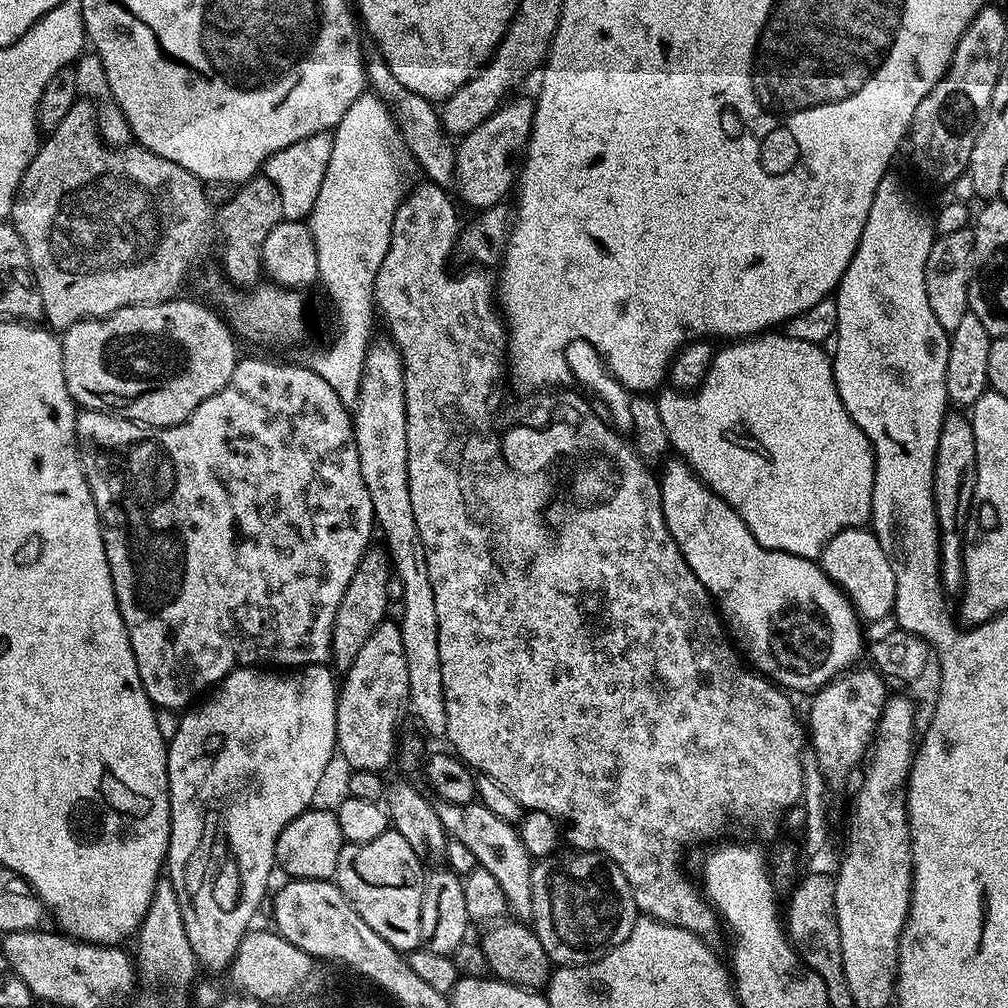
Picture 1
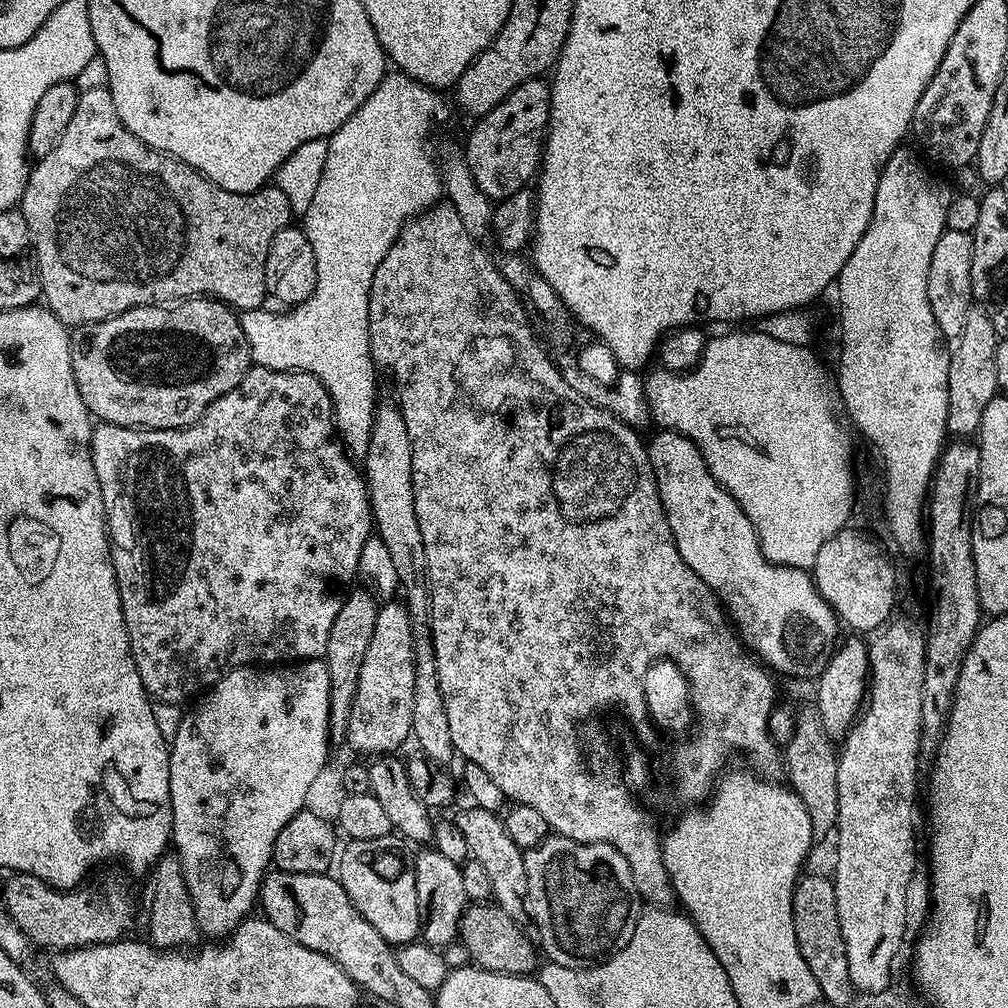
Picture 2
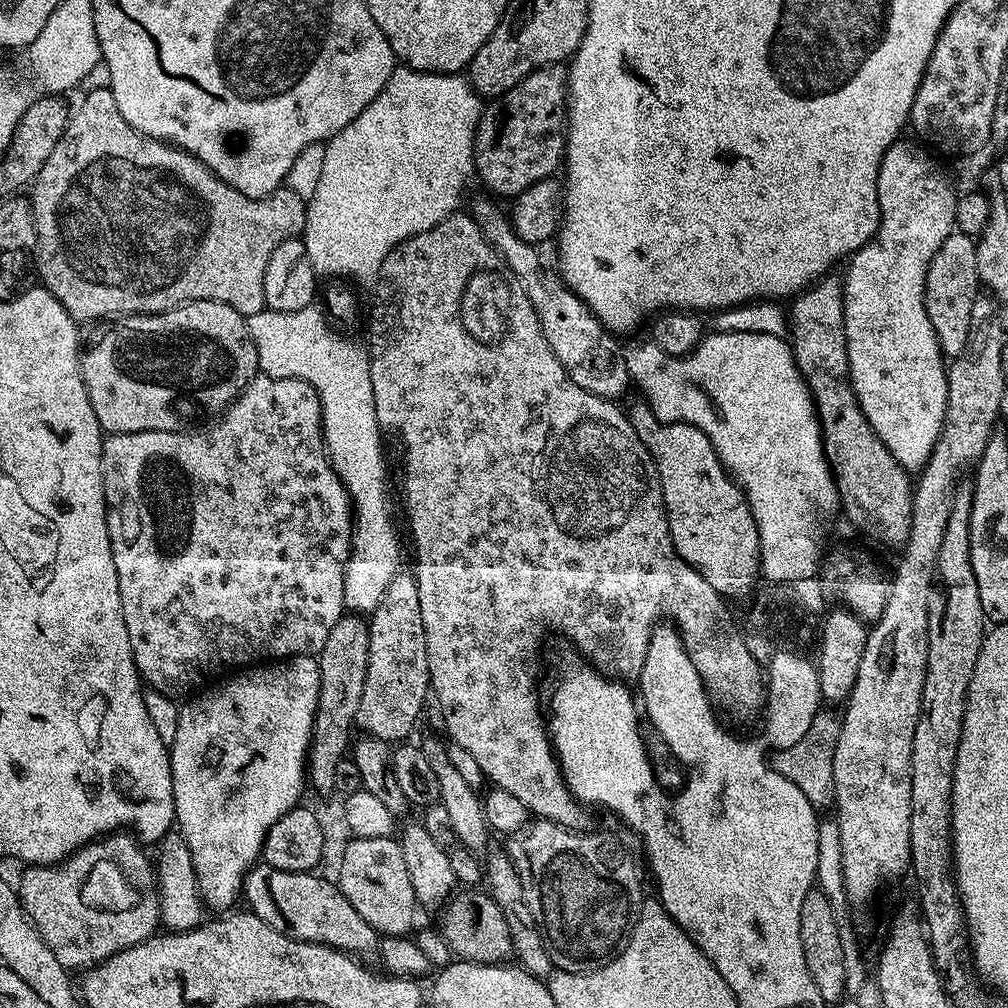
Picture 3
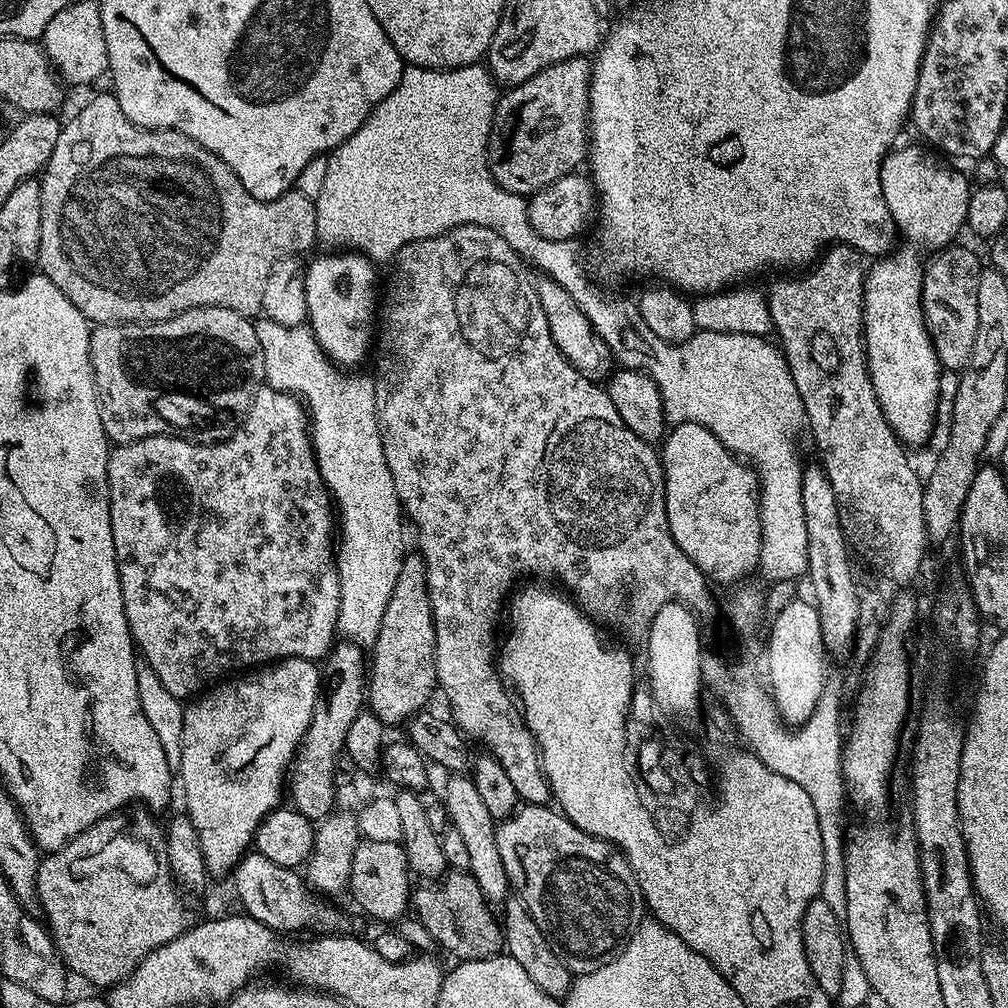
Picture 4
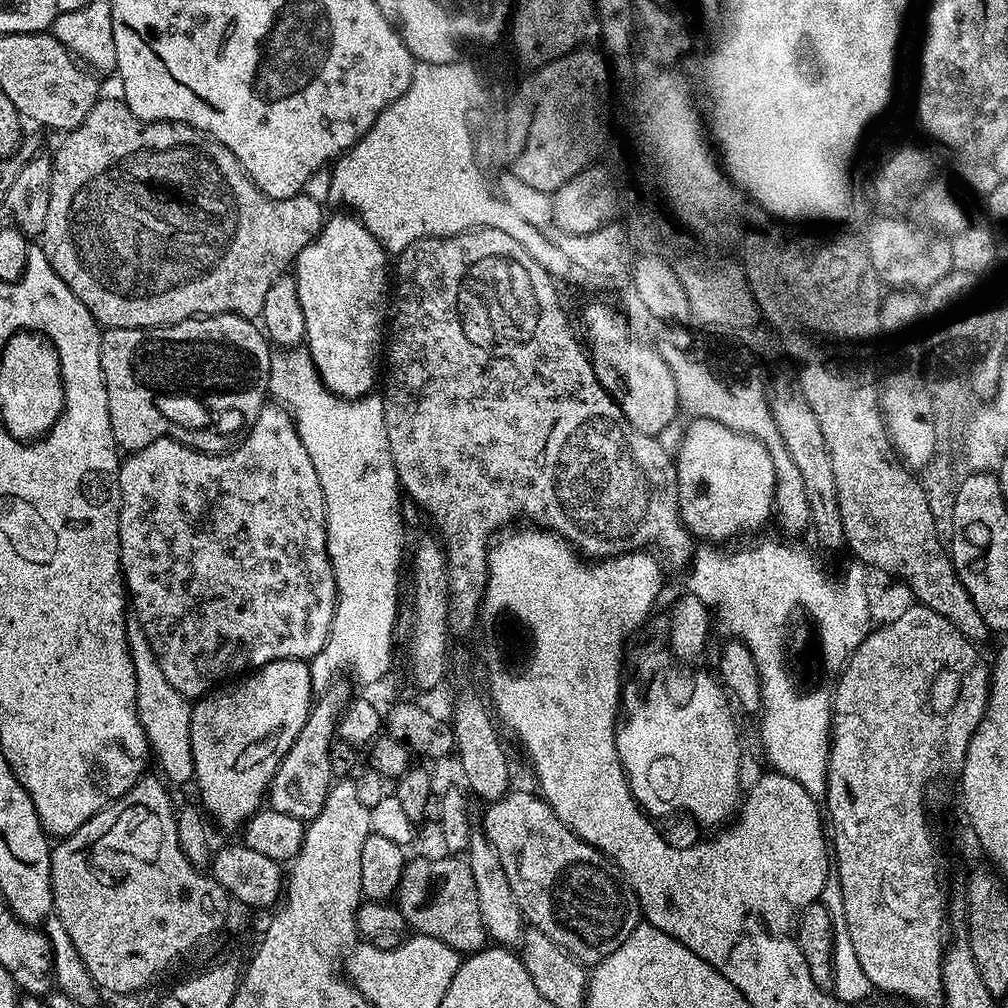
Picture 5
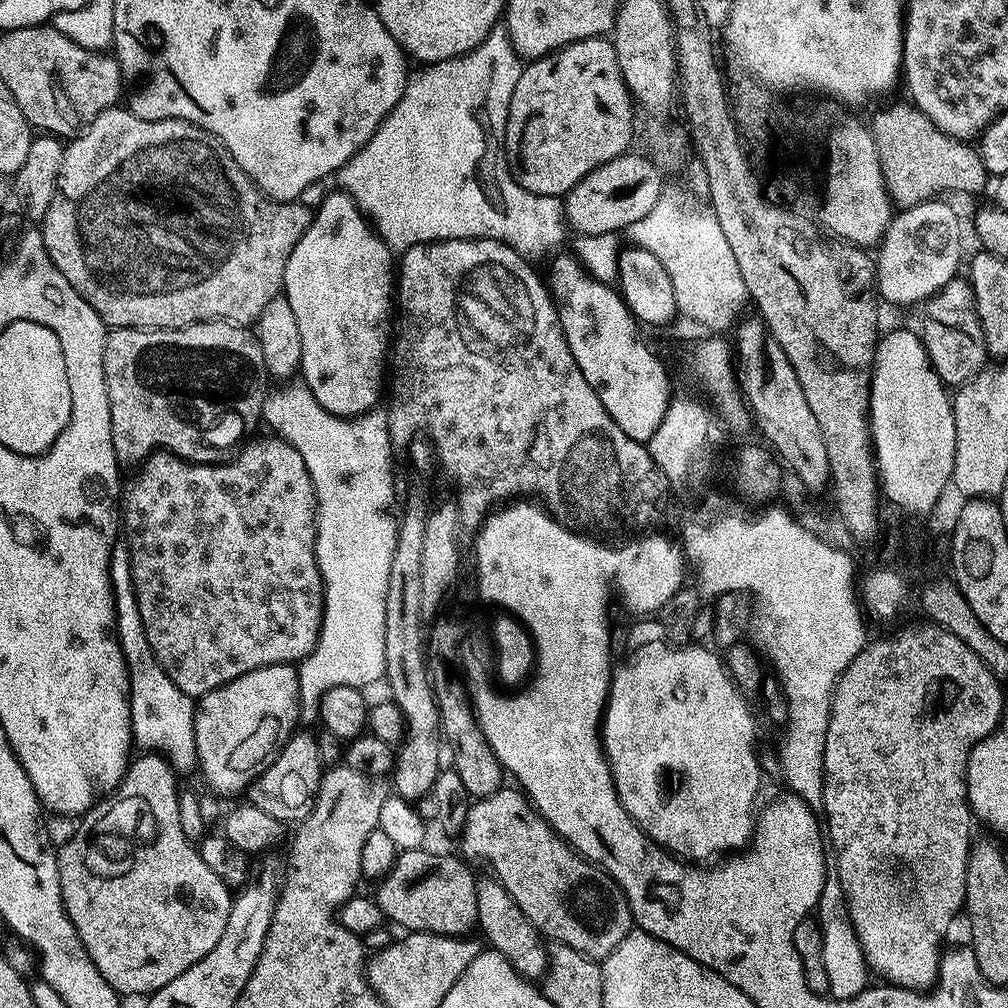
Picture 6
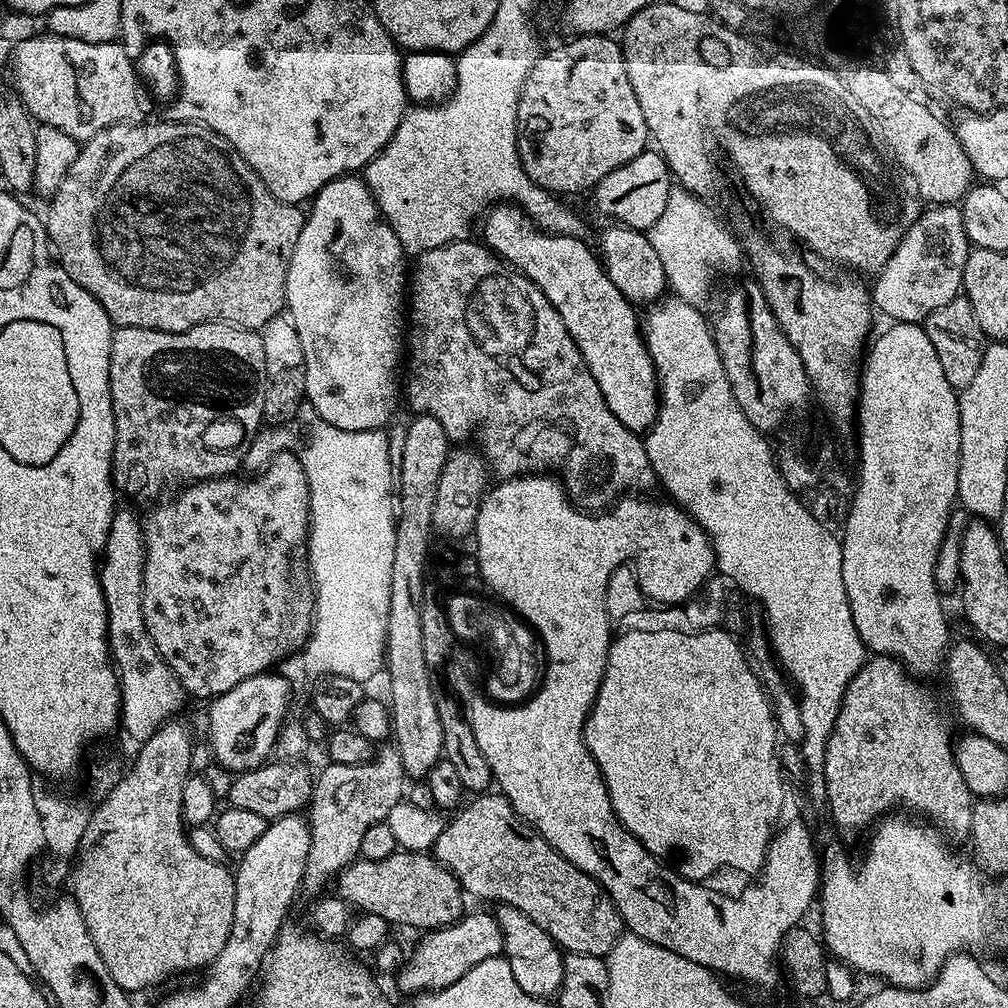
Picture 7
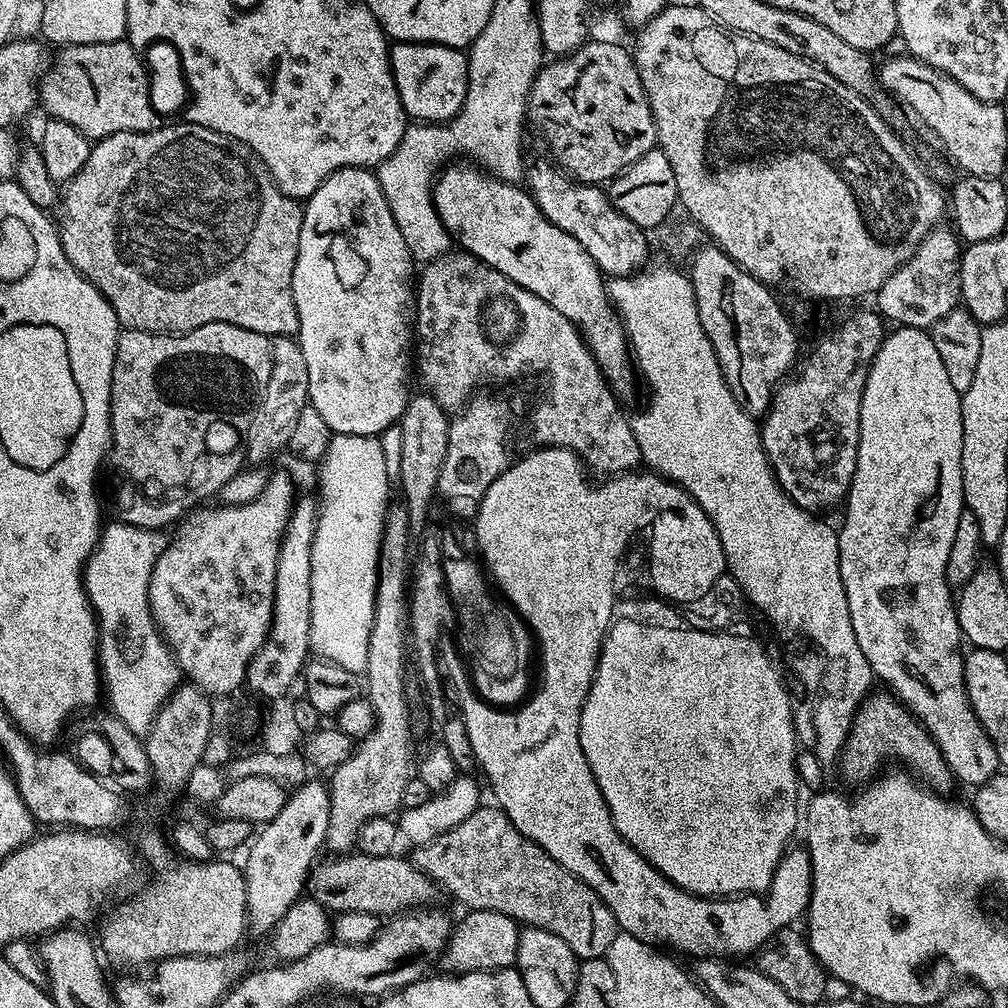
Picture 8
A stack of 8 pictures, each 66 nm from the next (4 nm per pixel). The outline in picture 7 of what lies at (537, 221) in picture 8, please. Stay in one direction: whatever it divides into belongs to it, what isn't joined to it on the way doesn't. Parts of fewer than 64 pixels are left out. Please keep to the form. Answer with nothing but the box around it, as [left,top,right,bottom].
[482,202,659,434]

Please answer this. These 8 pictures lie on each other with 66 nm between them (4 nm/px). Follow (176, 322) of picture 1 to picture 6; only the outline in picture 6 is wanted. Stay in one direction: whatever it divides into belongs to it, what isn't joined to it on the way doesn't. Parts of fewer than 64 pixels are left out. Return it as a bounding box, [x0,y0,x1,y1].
[104,320,269,466]

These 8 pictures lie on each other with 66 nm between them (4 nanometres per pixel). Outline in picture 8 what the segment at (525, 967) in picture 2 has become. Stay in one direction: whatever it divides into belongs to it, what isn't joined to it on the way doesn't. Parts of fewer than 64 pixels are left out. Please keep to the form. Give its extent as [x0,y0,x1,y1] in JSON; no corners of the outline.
[306,850,437,918]

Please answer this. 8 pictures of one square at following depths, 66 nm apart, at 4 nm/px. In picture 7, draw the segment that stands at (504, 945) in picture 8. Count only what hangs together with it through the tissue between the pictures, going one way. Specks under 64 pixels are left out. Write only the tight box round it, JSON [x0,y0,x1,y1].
[395,911,503,994]

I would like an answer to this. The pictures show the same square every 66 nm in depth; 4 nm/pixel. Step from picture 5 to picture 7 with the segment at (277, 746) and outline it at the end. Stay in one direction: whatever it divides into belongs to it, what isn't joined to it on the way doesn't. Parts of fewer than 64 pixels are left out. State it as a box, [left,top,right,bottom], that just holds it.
[208,671,288,774]

